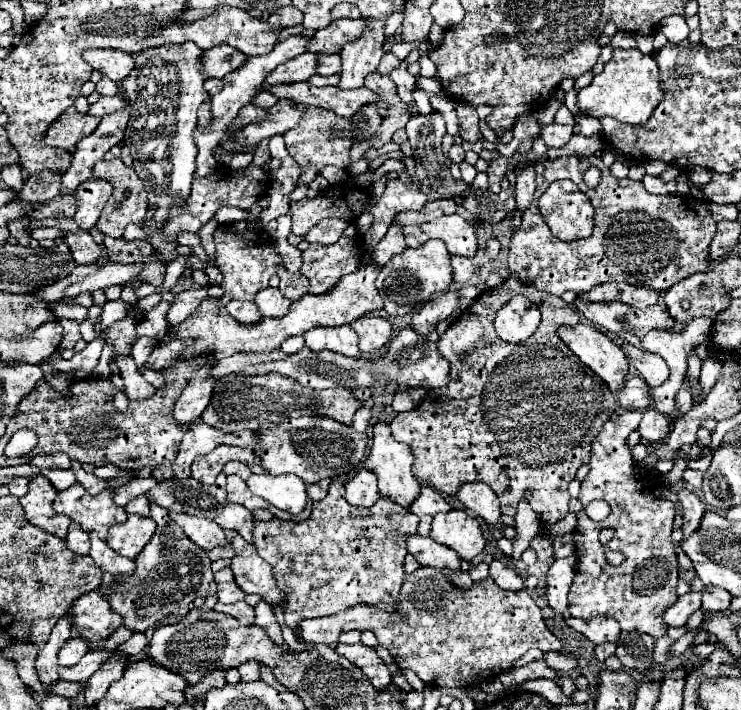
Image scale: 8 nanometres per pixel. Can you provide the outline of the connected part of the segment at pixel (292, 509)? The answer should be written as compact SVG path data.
M268 472L252 474L246 484L256 496L264 498L278 510L286 510L290 514L300 514L308 500L306 484L294 474L284 476L272 476Z

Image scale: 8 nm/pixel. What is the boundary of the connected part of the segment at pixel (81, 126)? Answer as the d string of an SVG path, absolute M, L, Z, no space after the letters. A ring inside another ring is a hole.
M70 106L64 114L60 114L50 124L50 128L44 136L44 144L72 152L72 148L76 148L76 142L82 140L84 136L92 134L98 124L100 124L100 118L80 114L74 106Z

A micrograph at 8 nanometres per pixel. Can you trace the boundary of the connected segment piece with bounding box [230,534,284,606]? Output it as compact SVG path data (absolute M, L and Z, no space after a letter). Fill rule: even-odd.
M240 534L230 540L236 556L230 560L236 582L246 594L260 594L268 604L282 604L284 592L276 586L274 572L270 564L256 552L256 546L246 542Z

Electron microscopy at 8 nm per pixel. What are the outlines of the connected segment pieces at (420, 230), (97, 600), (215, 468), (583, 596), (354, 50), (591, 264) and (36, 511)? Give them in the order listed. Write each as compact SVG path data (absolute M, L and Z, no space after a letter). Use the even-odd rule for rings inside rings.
M458 214L440 216L432 222L424 222L418 226L402 226L402 232L410 248L418 248L426 240L438 238L446 244L450 254L472 258L478 250L476 228L464 216Z
M88 592L72 604L72 626L90 648L98 648L116 628L122 626L122 618L114 614L100 592Z
M220 444L208 456L196 456L196 460L192 464L192 478L202 482L202 484L214 484L222 466L230 460L240 460L240 462L246 462L250 466L260 462L260 458L250 448Z
M626 410L620 414L620 418L616 422L608 420L600 434L596 436L594 444L592 444L592 458L590 458L590 472L588 476L584 478L582 482L582 494L578 496L578 500L586 506L588 502L592 502L594 498L602 498L610 504L612 512L610 516L604 520L604 522L594 522L586 516L584 510L580 510L576 516L578 516L578 528L576 528L576 556L578 556L578 564L576 564L576 576L574 576L574 582L572 582L572 588L570 588L570 594L568 594L568 606L570 606L570 614L576 616L576 618L596 618L596 616L612 616L622 630L636 630L636 616L644 614L644 616L650 616L646 620L652 620L652 612L660 612L670 608L674 602L676 602L676 584L678 584L678 556L676 556L676 546L670 538L672 534L672 524L674 524L674 502L668 502L668 500L660 500L660 498L654 498L650 492L646 492L642 488L642 484L652 484L652 476L640 470L636 470L634 462L632 462L632 454L626 446L626 438L632 430L638 428L640 424L640 418L642 418L642 412L638 410ZM602 528L614 528L614 538L604 546L600 540L598 540L598 534ZM610 548L610 550L618 550L624 554L624 562L620 566L612 566L608 564L606 556L604 556L604 550Z
M392 14L384 16L384 20L368 20L364 18L364 22L368 24L368 32L364 32L364 36L360 36L360 40L352 40L352 44L346 44L340 52L342 56L342 72L340 72L340 82L338 86L342 90L352 90L352 88L360 88L364 86L364 78L366 74L374 72L380 58L382 58L382 42L384 42L384 28L386 28L386 20L390 18Z
M568 156L544 162L544 184L536 190L532 204L522 212L522 224L512 234L508 268L518 274L522 284L540 288L554 296L566 290L586 292L606 282L626 282L632 286L648 286L664 292L682 278L706 272L710 266L708 244L716 232L716 222L708 210L708 200L698 200L690 194L656 196L644 190L642 182L630 178L618 180L596 156ZM596 164L602 178L596 188L588 188L582 180L584 172ZM570 178L592 200L595 208L594 230L590 238L562 242L552 236L538 212L538 196L554 180Z
M36 476L30 480L30 490L20 498L24 514L30 524L56 534L58 538L66 538L66 530L70 526L68 516L60 516L52 508L52 500L56 496L56 488L44 476Z

